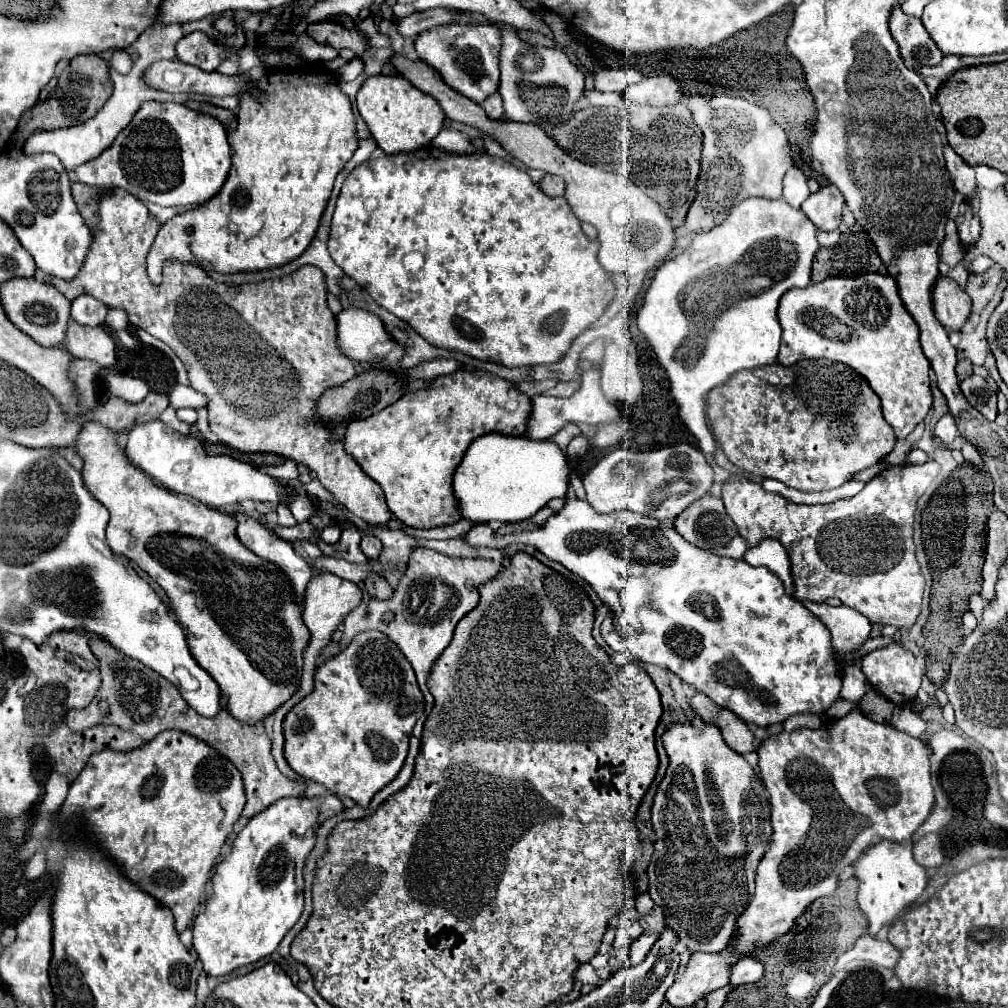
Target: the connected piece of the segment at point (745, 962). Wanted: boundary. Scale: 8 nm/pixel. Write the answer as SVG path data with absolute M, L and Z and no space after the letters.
M741 958L739 962L735 962L731 966L731 976L729 976L729 984L735 986L743 986L743 984L755 984L759 982L763 976L763 964L757 958Z

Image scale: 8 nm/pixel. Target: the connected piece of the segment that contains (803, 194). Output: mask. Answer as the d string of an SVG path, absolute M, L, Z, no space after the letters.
M789 168L785 178L783 178L783 198L793 204L795 208L799 208L803 204L803 200L809 196L809 188L807 188L807 178L799 168Z

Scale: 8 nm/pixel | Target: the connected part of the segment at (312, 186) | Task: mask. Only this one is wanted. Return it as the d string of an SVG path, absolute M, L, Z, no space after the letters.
M305 62L297 68L267 68L265 76L255 82L259 98L253 90L241 94L237 128L229 134L233 148L233 166L217 196L195 210L187 210L163 224L149 254L147 276L157 286L167 260L195 262L217 272L249 272L275 268L295 260L311 244L321 214L333 190L335 176L351 160L357 150L357 126L351 100L341 92L335 72L323 62Z

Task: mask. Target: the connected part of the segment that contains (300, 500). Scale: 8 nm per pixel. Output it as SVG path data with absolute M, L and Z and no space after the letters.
M295 496L295 498L291 498L289 510L297 518L297 522L308 521L314 513L313 504L307 496Z

